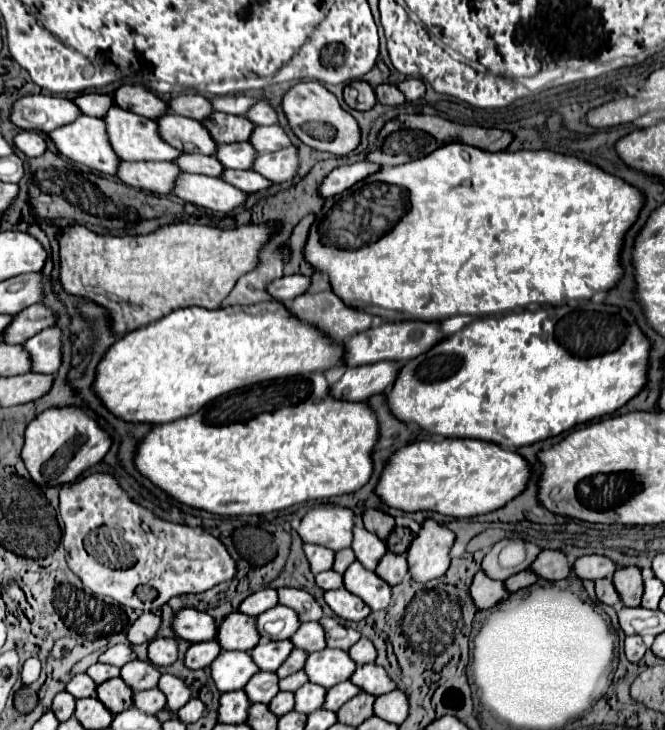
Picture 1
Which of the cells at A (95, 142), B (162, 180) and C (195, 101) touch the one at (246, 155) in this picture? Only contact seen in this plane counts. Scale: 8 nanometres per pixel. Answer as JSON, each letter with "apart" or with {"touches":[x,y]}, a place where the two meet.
{"A":"apart","B":"apart","C":"apart"}

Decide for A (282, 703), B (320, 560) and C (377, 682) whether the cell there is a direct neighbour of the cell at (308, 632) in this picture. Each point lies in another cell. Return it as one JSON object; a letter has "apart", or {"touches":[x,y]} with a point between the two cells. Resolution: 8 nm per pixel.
{"A":"apart","B":"apart","C":"apart"}

